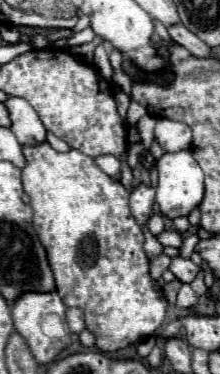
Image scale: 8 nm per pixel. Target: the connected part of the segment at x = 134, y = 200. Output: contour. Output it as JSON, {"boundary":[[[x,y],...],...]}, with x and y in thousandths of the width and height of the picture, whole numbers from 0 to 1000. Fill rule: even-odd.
{"boundary":[[[632,495],[605,505],[586,532],[586,559],[632,607],[659,607],[677,580],[695,575],[695,543],[705,543],[705,500]]]}

